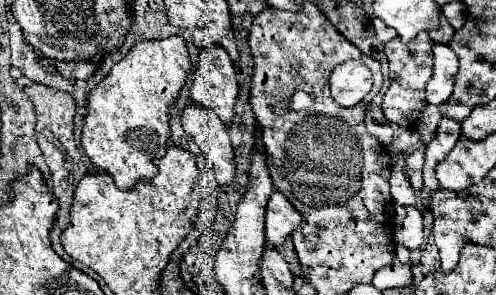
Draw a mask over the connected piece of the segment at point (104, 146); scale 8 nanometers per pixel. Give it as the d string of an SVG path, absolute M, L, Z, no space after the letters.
M172 36L156 42L140 42L140 46L134 46L92 92L84 118L82 148L98 168L116 178L120 190L132 190L138 180L148 180L158 174L152 160L166 154L170 140L170 108L176 104L186 84L190 68L192 62L184 38Z

